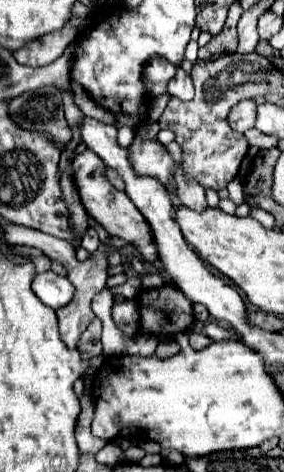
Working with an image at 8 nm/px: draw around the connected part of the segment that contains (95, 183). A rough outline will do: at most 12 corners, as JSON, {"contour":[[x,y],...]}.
{"contour":[[95,153],[75,155],[89,217],[161,269],[147,221],[105,177]]}

